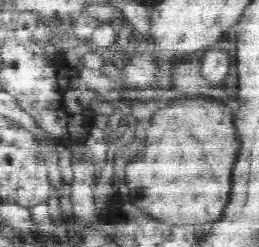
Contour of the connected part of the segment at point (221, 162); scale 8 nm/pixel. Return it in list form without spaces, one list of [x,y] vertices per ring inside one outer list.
[[[199,95],[174,99],[149,119],[145,147],[127,165],[130,199],[164,222],[217,221],[231,199],[231,175],[241,147],[235,113],[225,103]]]

